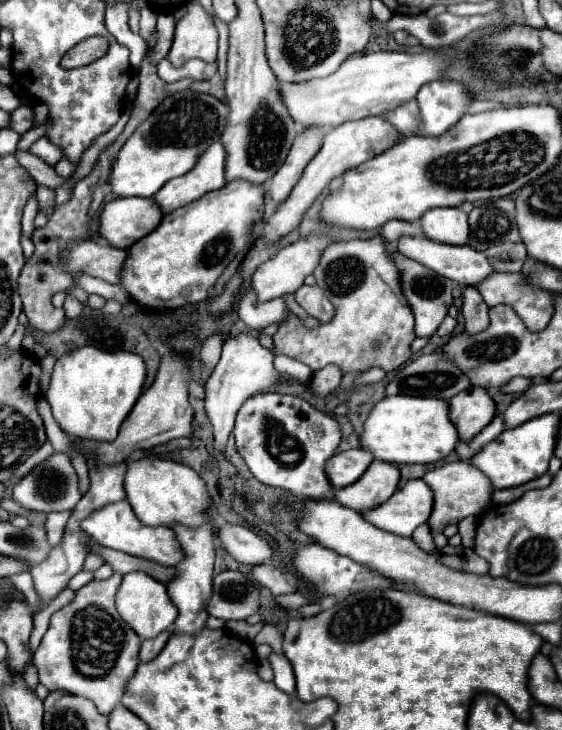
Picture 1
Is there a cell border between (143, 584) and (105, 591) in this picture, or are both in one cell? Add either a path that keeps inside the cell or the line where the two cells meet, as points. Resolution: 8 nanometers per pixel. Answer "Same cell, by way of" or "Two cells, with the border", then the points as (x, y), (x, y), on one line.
Two cells, with the border (123, 574), (123, 582), (116, 594), (116, 608), (123, 621), (126, 621), (129, 627), (142, 640)

